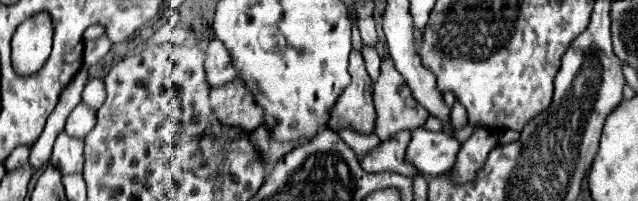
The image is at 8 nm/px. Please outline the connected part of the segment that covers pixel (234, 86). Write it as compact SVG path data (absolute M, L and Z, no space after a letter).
M238 78L222 88L212 88L210 106L220 124L240 128L242 132L252 132L262 124L262 112L258 112L254 98L246 92L244 82Z

